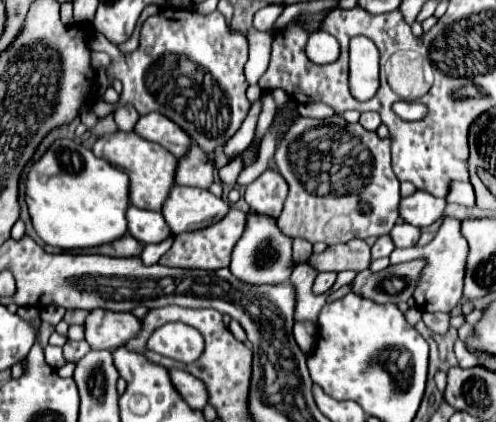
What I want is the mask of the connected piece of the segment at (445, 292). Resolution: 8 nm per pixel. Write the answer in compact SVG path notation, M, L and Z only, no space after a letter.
M444 219L438 235L428 243L424 249L394 249L390 255L390 263L404 263L414 257L424 257L428 261L426 269L422 271L422 279L414 291L414 299L420 311L444 311L450 313L464 295L462 289L462 277L466 275L466 253L468 245L460 231L460 221L456 219Z

